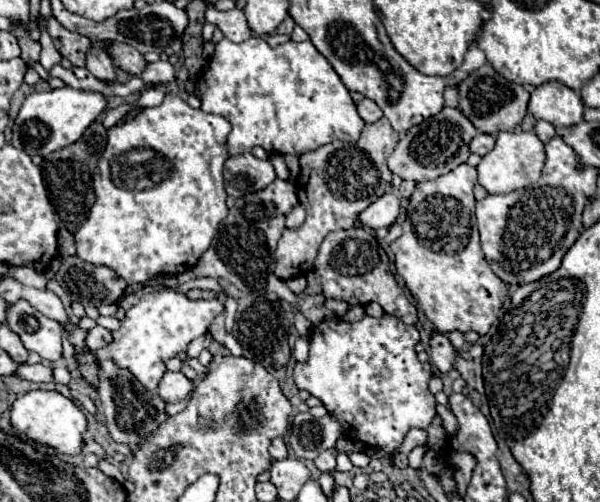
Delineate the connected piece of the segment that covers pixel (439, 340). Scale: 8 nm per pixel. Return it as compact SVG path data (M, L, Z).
M435 332L431 336L431 362L435 364L435 368L441 372L441 374L449 374L453 370L453 364L455 364L455 356L457 356L457 350L453 348L453 344L449 342L447 336Z

